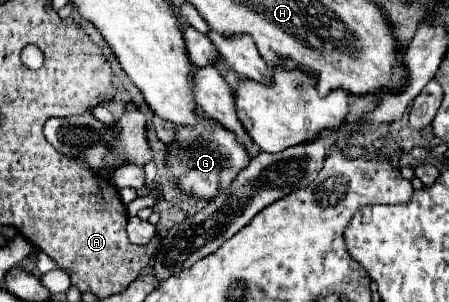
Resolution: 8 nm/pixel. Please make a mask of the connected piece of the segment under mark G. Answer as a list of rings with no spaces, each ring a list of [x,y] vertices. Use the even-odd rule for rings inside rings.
[[[199,118],[195,126],[177,128],[177,144],[167,146],[167,164],[177,180],[177,184],[195,194],[197,198],[215,198],[221,188],[227,188],[231,180],[249,164],[247,150],[239,144],[237,136],[217,122]]]

